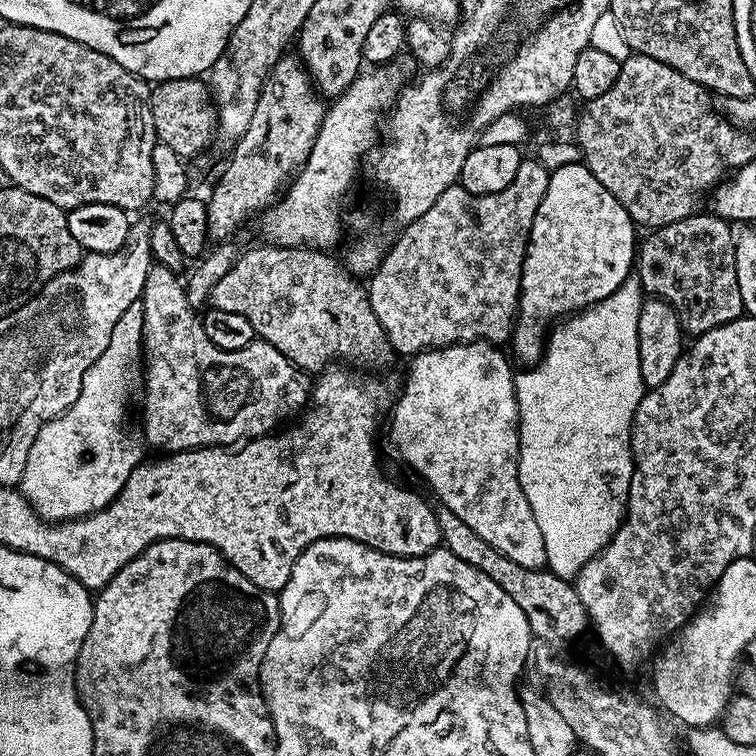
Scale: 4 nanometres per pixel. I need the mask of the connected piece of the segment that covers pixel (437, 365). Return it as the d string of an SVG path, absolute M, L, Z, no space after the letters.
M472 340L469 344L449 344L447 348L430 348L411 357L409 364L412 365L408 368L408 381L404 384L404 393L396 404L396 414L392 418L392 440L396 443L401 458L436 491L444 503L443 507L458 518L462 518L462 522L466 522L478 534L478 538L490 542L494 550L506 554L506 558L518 562L518 566L544 568L548 563L546 542L542 542L542 530L538 530L538 518L534 518L534 510L530 508L530 502L520 481L520 411L516 401L516 377L514 368L508 365L509 357L507 355L504 357L500 351L499 347L485 341Z

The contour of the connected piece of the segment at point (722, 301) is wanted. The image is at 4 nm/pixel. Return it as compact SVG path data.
M693 214L682 218L678 222L670 222L661 228L653 228L647 233L645 240L644 237L639 241L638 251L634 261L635 275L640 278L640 285L645 290L649 297L657 300L664 300L670 306L674 306L674 310L678 314L680 324L683 326L685 333L699 334L702 332L709 332L712 328L722 326L726 322L736 320L739 316L745 315L744 307L742 306L742 294L738 294L738 270L736 269L736 237L734 235L734 228L729 221L724 220L721 216L714 216L711 214Z

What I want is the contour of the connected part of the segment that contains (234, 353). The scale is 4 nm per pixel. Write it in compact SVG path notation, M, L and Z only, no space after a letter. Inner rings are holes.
M153 263L146 274L142 299L144 432L154 447L161 448L161 453L189 452L191 448L209 446L236 446L255 440L257 436L267 436L279 429L287 416L295 417L309 403L309 377L290 363L273 344L257 338L250 346L242 346L242 350L222 350L214 346L210 338L206 338L203 319L190 306L186 284L180 272L170 270L164 264Z

